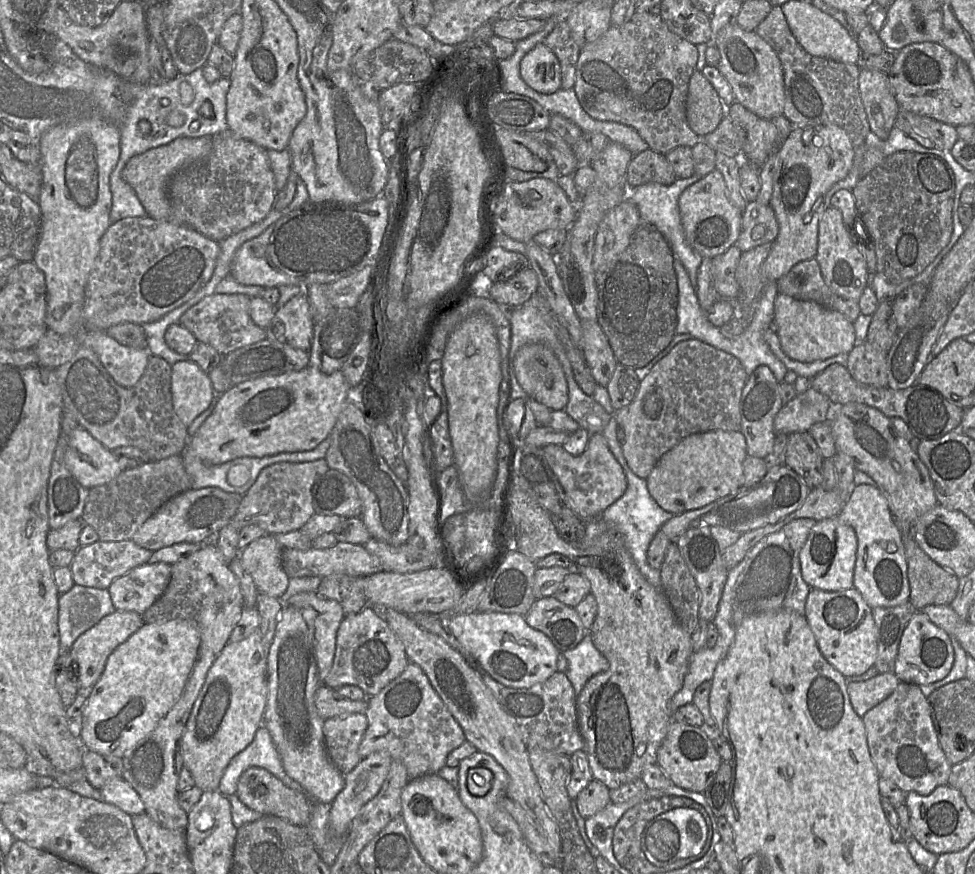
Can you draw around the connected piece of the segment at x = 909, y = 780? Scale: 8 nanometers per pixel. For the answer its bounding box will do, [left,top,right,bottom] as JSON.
[862,682,952,794]

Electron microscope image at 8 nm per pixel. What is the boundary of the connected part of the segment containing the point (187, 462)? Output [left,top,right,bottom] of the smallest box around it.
[181,437,330,496]

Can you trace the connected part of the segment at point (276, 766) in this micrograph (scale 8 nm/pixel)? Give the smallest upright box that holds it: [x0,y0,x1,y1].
[219,725,309,796]

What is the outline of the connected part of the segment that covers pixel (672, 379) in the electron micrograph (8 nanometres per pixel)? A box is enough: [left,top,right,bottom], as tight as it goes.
[610,338,747,479]

